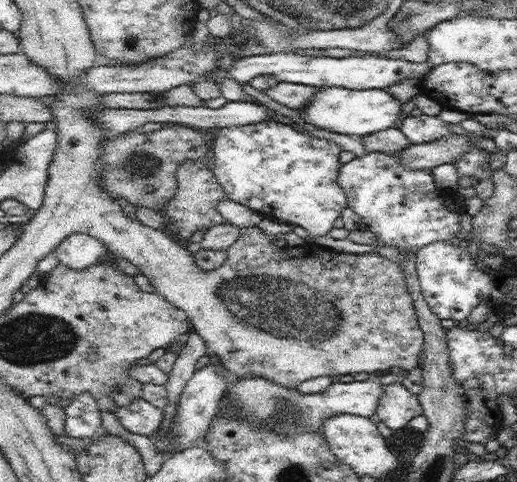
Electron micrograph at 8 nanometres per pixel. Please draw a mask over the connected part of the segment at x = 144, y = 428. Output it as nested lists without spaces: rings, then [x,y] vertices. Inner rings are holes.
[[[143,397],[133,399],[127,407],[117,407],[109,413],[113,413],[119,419],[119,423],[123,425],[125,431],[129,431],[133,435],[145,435],[147,439],[153,439],[155,431],[163,423],[163,415],[165,415],[155,405],[143,401]]]

